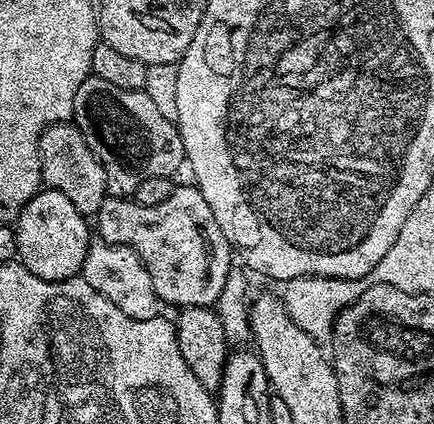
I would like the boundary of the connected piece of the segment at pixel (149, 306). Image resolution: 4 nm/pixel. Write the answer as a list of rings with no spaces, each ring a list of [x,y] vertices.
[[[99,239],[88,246],[88,254],[84,260],[82,276],[94,291],[98,291],[118,311],[130,315],[130,319],[154,319],[161,316],[162,302],[154,291],[154,283],[150,279],[150,271],[146,271],[144,260],[126,245],[111,245]]]

